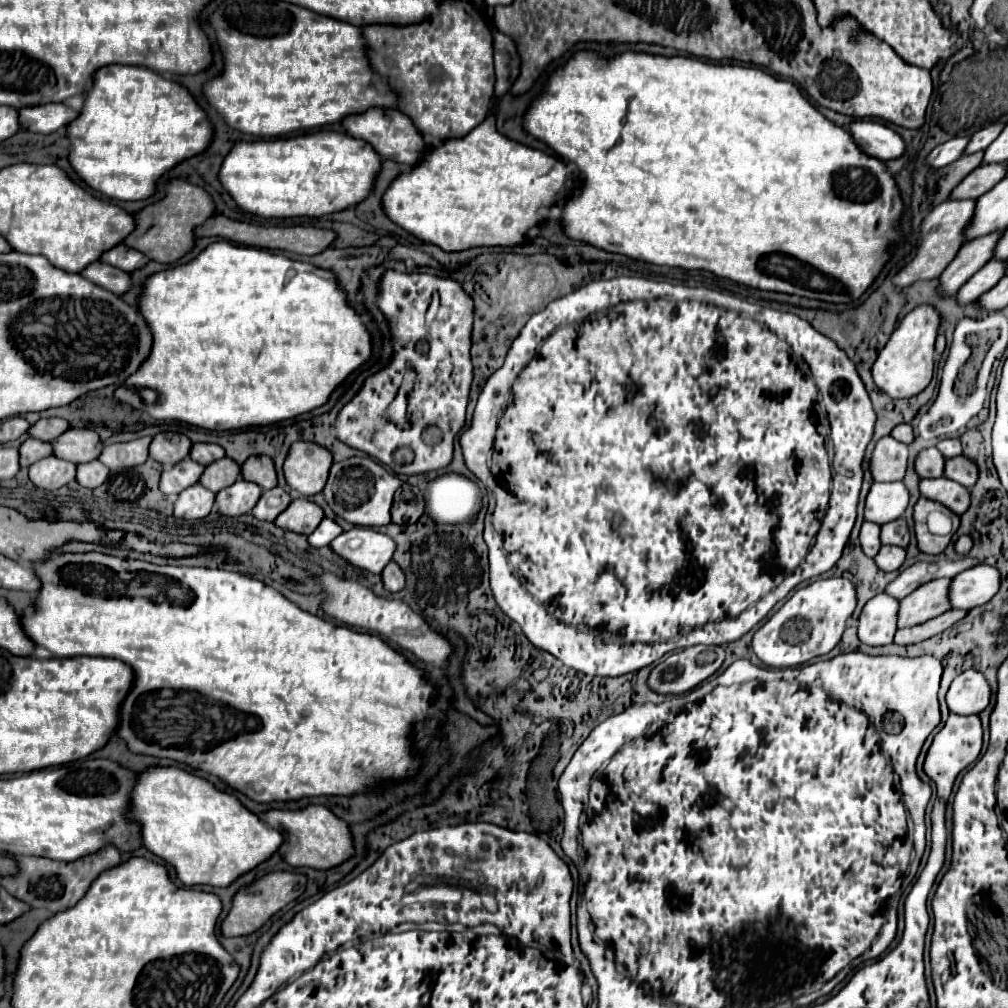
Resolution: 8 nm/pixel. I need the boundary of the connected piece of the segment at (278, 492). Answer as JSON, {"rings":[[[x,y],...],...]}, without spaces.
{"rings":[[[275,487],[275,489],[263,491],[263,495],[257,501],[257,505],[253,507],[251,515],[259,521],[273,521],[281,511],[287,509],[289,503],[291,503],[291,497],[281,487]]]}

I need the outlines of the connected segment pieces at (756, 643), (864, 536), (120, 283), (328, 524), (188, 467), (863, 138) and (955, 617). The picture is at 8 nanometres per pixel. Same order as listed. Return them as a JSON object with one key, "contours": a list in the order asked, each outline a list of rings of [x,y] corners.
{"contours":[[[[831,577],[831,579],[819,579],[809,583],[807,587],[797,589],[791,599],[771,617],[767,619],[753,635],[753,651],[755,655],[767,665],[767,667],[795,667],[801,663],[807,663],[815,657],[827,655],[841,639],[847,619],[851,617],[855,609],[855,589],[849,579],[843,577]]],[[[865,521],[861,525],[861,531],[859,531],[859,541],[861,541],[861,549],[867,557],[875,557],[879,547],[881,547],[881,541],[879,541],[879,525],[873,525],[871,521]]],[[[99,261],[87,265],[87,269],[81,271],[81,277],[89,279],[91,283],[95,283],[95,285],[99,285],[115,295],[121,295],[129,289],[129,273],[125,273],[117,267],[99,263]]],[[[323,519],[321,521],[321,525],[307,537],[307,541],[309,541],[309,545],[311,547],[325,547],[325,545],[329,545],[339,533],[341,533],[343,529],[333,521],[333,519]]],[[[185,457],[183,461],[179,461],[177,465],[165,469],[161,473],[161,481],[159,481],[159,489],[165,495],[177,495],[183,489],[195,485],[199,481],[199,475],[203,473],[203,465],[197,461],[191,461],[189,457]]],[[[855,119],[847,125],[847,131],[851,133],[853,141],[859,145],[863,153],[873,155],[881,161],[901,157],[905,151],[903,139],[883,123],[869,119]]],[[[949,609],[945,613],[941,613],[941,617],[933,617],[921,625],[915,625],[915,627],[909,627],[909,629],[899,629],[895,633],[895,639],[893,643],[897,645],[913,645],[913,643],[919,643],[919,641],[925,641],[933,635],[939,635],[943,633],[945,629],[949,629],[953,623],[957,623],[959,619],[963,619],[967,615],[967,611],[959,611],[959,609]]]]}

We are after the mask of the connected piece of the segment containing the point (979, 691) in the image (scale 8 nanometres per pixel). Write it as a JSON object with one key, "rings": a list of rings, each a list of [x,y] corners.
{"rings":[[[975,669],[955,677],[947,691],[947,705],[955,715],[979,715],[989,705],[989,699],[991,689],[985,677]]]}

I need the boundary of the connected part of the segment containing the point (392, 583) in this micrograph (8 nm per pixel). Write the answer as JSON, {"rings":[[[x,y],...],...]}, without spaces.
{"rings":[[[393,561],[383,569],[381,579],[383,579],[383,587],[385,587],[389,593],[397,593],[397,591],[401,591],[401,589],[405,587],[405,575],[403,575],[403,571],[399,569],[399,565],[393,563]]]}

